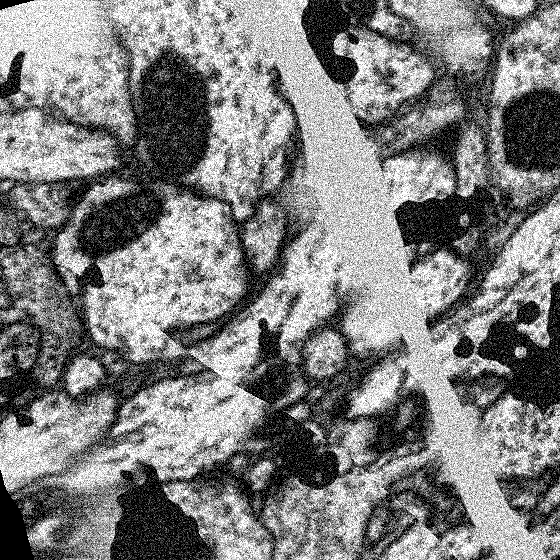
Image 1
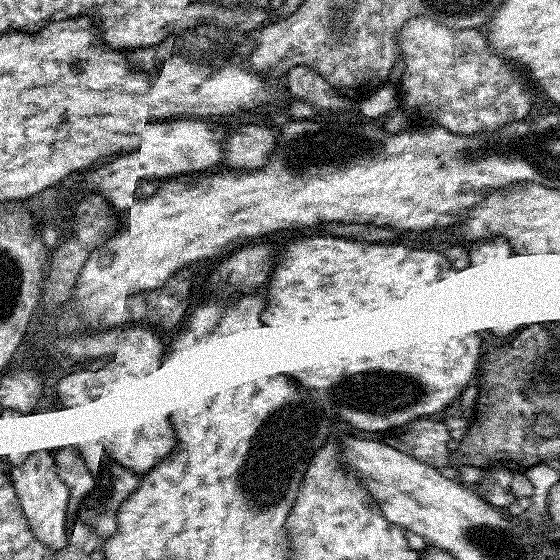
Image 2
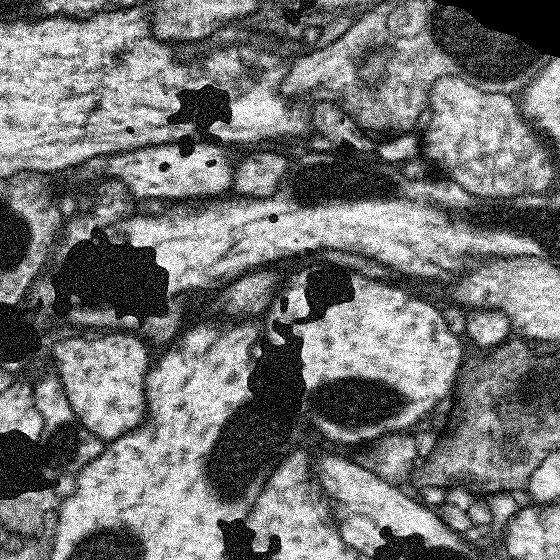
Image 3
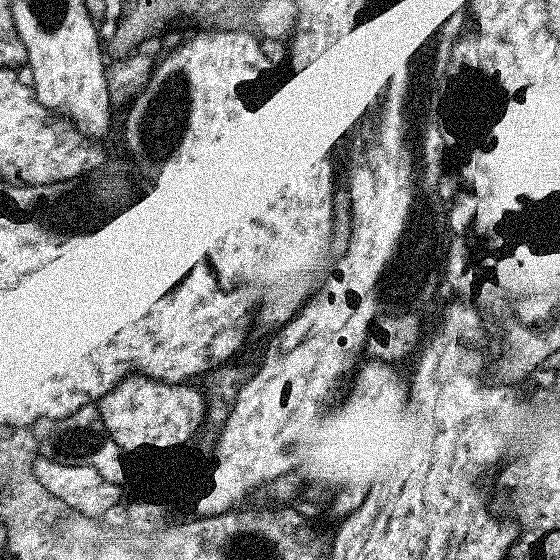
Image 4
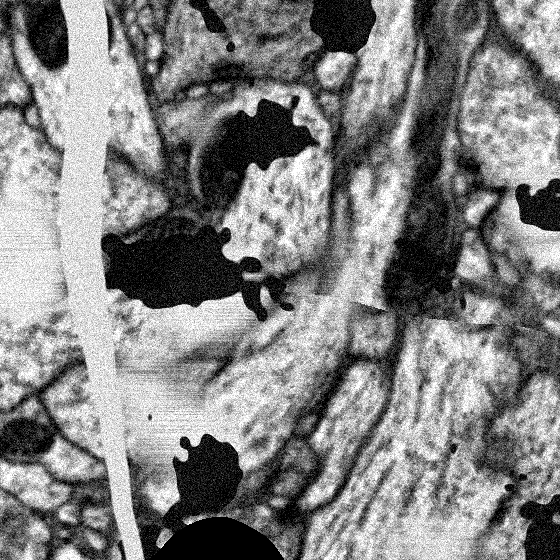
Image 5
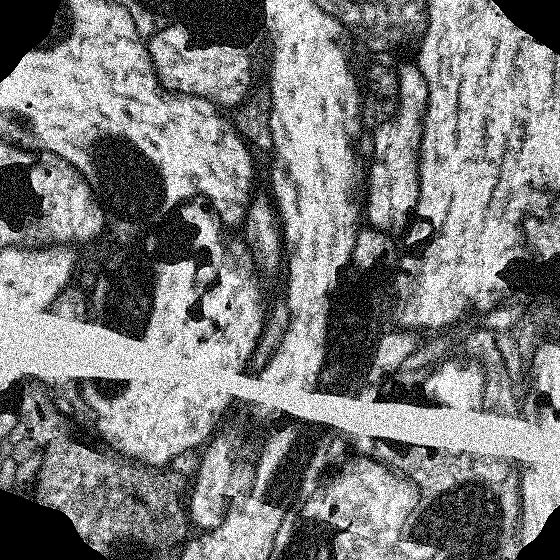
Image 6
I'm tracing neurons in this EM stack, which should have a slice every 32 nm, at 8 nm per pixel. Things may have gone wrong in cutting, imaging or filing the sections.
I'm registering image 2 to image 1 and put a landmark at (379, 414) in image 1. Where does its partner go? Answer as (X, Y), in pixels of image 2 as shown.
(232, 69)

